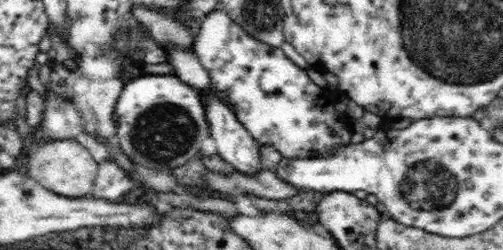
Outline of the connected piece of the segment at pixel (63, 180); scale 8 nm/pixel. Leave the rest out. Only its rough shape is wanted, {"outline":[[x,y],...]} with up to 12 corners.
{"outline":[[50,140],[27,174],[64,197],[90,196],[98,163],[76,140]]}

